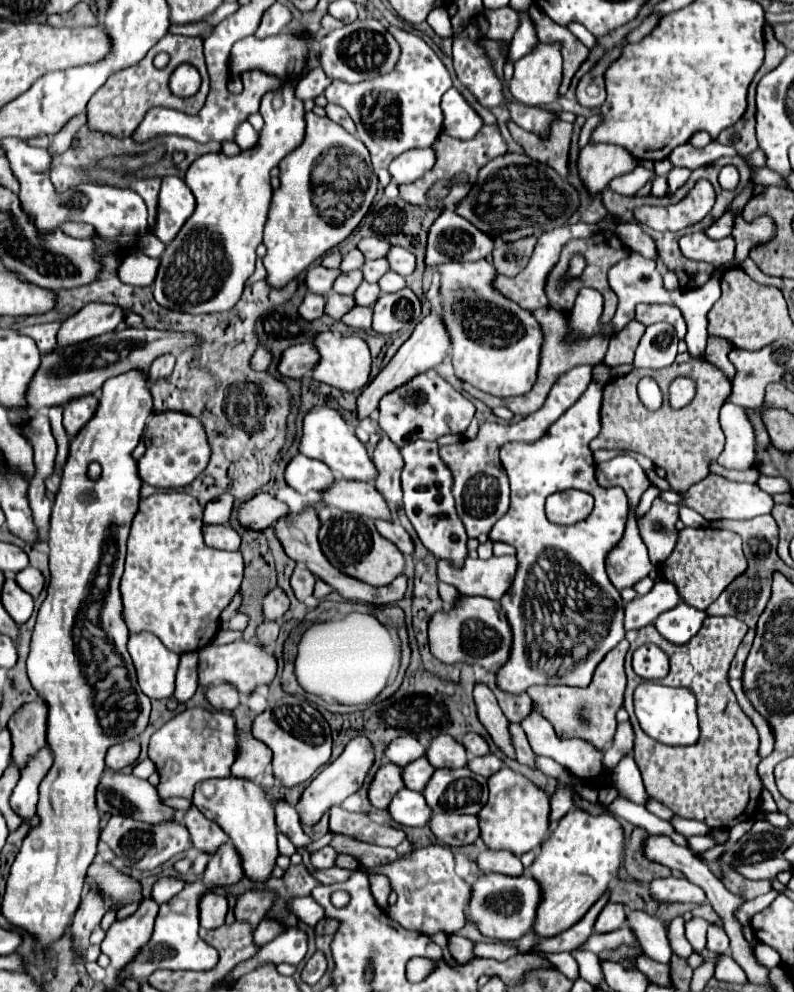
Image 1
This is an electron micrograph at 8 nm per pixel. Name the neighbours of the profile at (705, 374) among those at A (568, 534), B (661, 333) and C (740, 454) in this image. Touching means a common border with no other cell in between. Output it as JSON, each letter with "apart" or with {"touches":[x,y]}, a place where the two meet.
{"A":{"touches":[590,442]},"B":{"touches":[658,368]},"C":{"touches":[720,429]}}

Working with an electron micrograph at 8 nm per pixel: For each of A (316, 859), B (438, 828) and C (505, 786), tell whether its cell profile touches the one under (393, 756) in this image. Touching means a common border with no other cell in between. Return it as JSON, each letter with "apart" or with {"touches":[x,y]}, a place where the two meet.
{"A":"apart","B":"apart","C":"apart"}

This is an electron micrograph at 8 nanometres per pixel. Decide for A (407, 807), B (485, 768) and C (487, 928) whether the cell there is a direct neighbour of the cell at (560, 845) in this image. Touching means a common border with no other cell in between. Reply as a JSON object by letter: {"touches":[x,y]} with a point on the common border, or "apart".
{"A":"apart","B":"apart","C":{"touches":[539,896]}}

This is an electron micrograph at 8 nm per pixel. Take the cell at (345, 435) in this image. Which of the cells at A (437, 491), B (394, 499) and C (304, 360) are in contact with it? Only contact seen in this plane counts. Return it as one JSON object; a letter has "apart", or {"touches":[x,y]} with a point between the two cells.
{"A":"apart","B":{"touches":[375,468]},"C":"apart"}

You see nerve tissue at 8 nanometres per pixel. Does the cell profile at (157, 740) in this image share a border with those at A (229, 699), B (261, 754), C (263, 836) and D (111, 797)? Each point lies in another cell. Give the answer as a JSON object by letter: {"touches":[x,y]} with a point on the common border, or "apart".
{"A":{"touches":[222,710]},"B":{"touches":[235,758]},"C":{"touches":[207,779]},"D":{"touches":[158,793]}}

